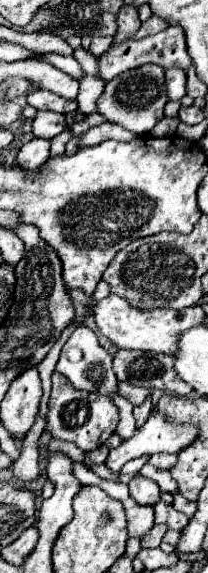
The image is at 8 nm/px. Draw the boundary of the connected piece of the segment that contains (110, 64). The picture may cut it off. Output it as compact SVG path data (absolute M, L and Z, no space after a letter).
M168 26L166 30L162 30L162 32L154 34L154 36L146 36L142 40L126 40L120 46L116 46L114 50L110 48L108 54L104 54L98 60L100 78L104 78L106 82L112 80L112 78L116 78L118 74L122 74L126 70L132 70L132 68L138 68L138 66L144 66L144 64L158 64L164 70L168 70L172 66L180 66L182 70L188 70L192 66L192 60L190 60L188 52L186 52L184 32L178 26Z

